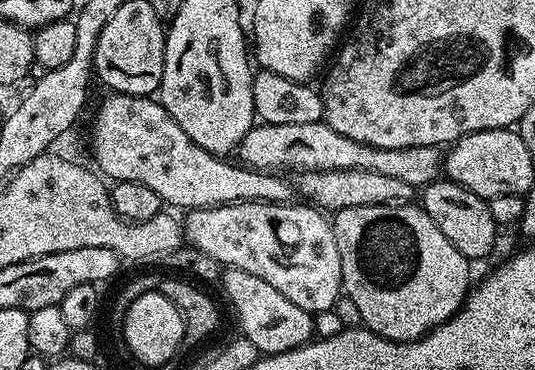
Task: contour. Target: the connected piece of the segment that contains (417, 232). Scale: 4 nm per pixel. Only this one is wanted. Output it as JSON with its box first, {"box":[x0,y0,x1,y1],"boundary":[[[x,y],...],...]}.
{"box":[331,204,473,342],"boundary":[[[370,204],[369,206],[342,208],[335,211],[331,223],[334,240],[338,240],[338,260],[342,260],[342,290],[347,298],[354,300],[363,329],[373,330],[375,334],[388,338],[391,342],[412,342],[415,338],[421,338],[423,334],[428,333],[435,326],[447,322],[457,310],[463,307],[464,299],[470,293],[470,283],[473,281],[473,279],[471,280],[472,270],[468,267],[471,266],[470,259],[462,256],[462,252],[458,252],[458,248],[454,248],[454,244],[450,244],[450,240],[446,240],[446,236],[442,236],[438,224],[434,224],[434,220],[430,220],[430,216],[426,216],[423,205],[393,204],[387,206],[386,204]]]}

